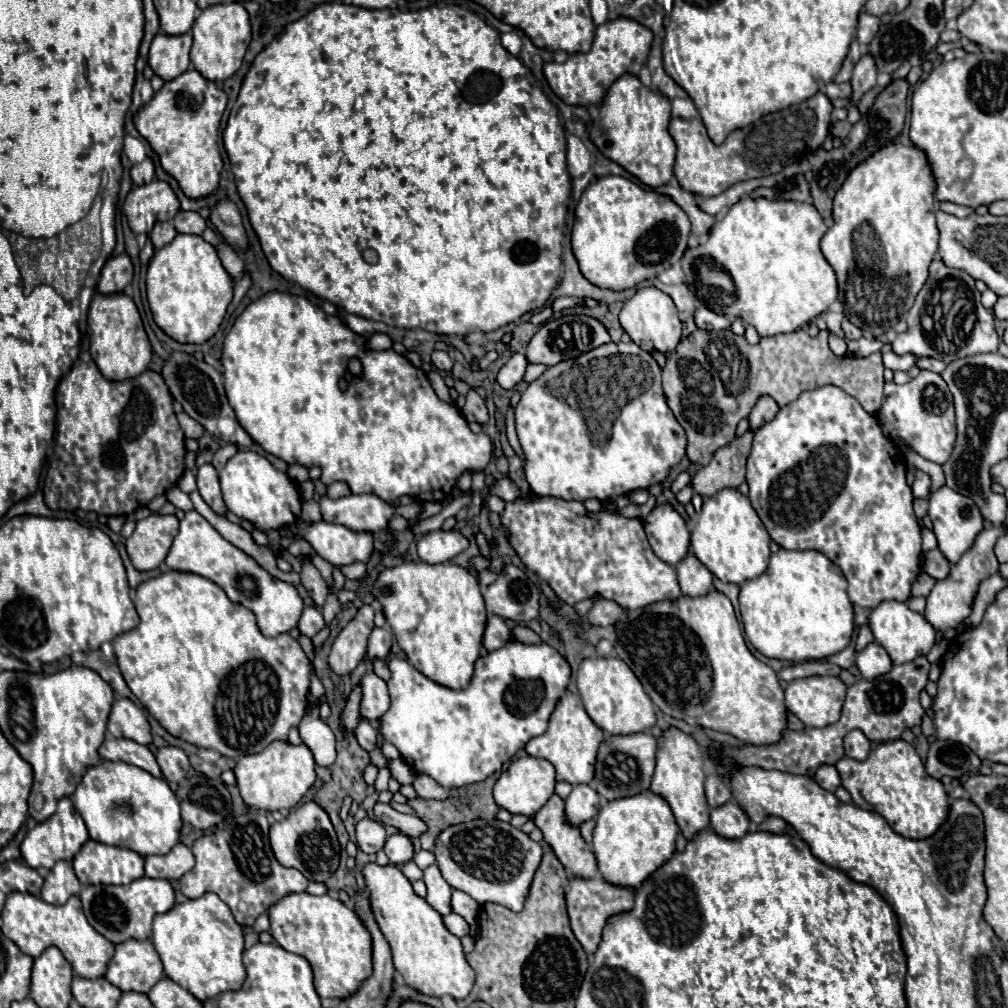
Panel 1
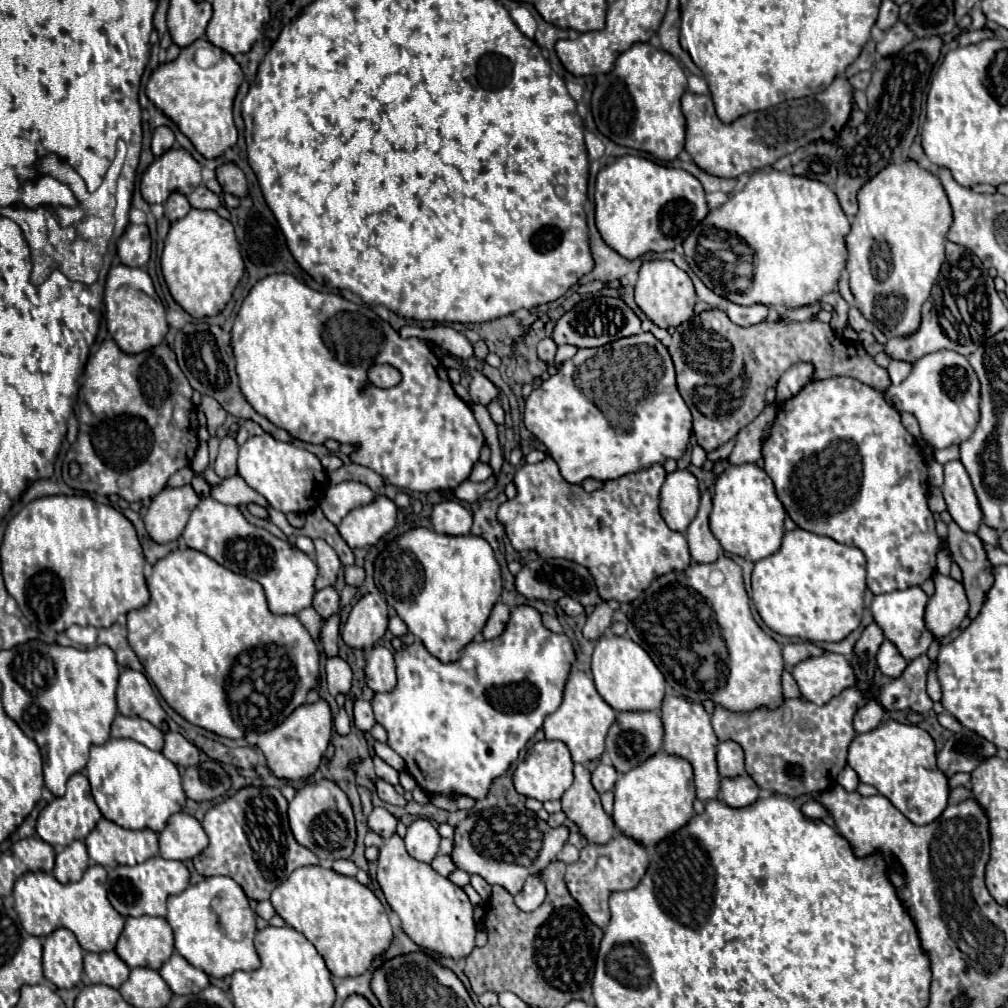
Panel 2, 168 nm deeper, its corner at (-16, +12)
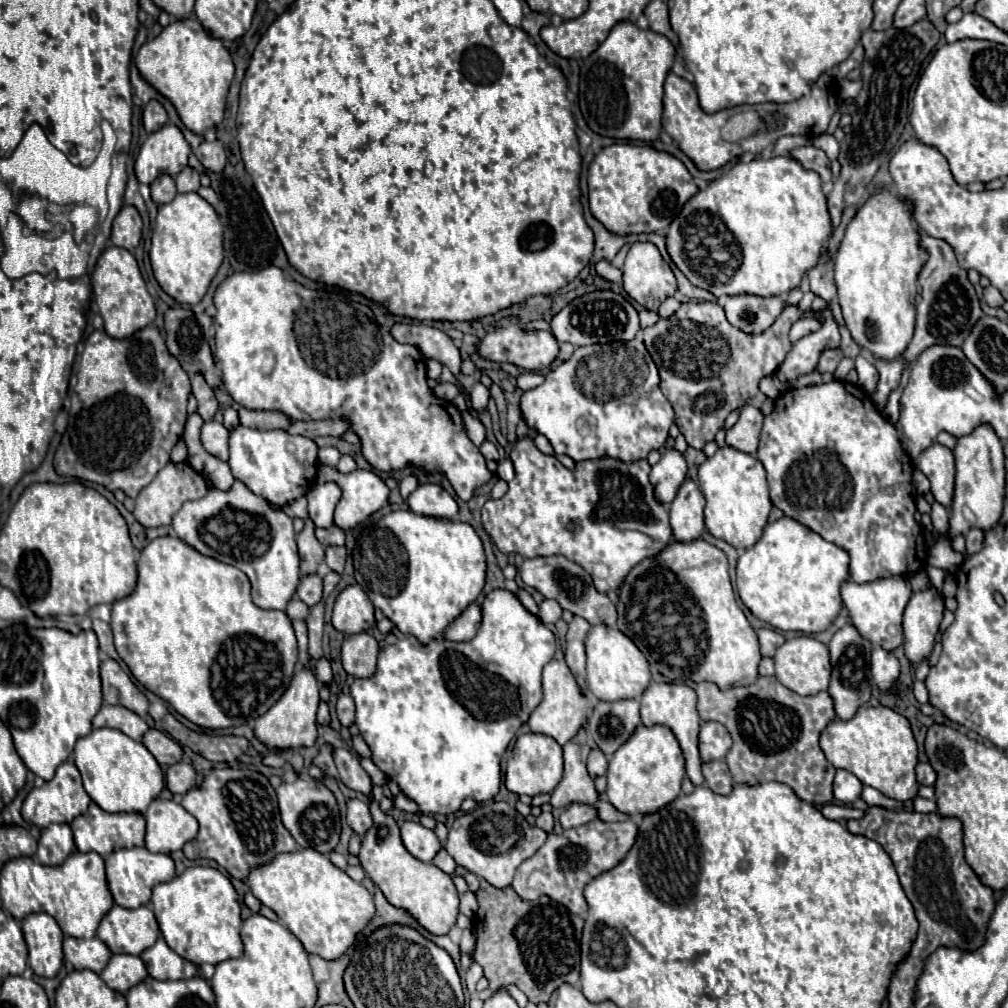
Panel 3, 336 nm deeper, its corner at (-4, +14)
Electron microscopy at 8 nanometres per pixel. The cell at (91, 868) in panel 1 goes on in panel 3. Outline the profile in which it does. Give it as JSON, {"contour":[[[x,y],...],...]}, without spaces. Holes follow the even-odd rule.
{"contour":[[[90,803],[88,811],[84,815],[78,815],[72,823],[74,843],[80,853],[100,853],[106,857],[108,853],[116,849],[132,849],[144,845],[144,817],[138,813],[106,813],[96,803]]]}

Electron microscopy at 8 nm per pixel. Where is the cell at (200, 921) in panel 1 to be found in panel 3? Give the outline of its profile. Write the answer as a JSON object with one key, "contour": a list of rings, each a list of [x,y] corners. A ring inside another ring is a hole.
{"contour":[[[188,867],[170,883],[156,885],[152,889],[152,907],[168,947],[186,961],[192,961],[194,965],[218,965],[244,955],[240,941],[240,899],[230,879],[218,869]]]}

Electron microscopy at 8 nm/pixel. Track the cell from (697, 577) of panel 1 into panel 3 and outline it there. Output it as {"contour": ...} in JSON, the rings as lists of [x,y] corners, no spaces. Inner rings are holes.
{"contour":[[[686,479],[670,505],[670,525],[680,543],[696,541],[704,531],[704,495],[692,479]]]}

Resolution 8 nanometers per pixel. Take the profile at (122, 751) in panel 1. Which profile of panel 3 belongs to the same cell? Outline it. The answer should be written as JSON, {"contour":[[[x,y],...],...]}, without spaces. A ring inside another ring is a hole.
{"contour":[[[102,705],[98,715],[94,717],[92,725],[94,725],[94,729],[102,729],[102,727],[118,729],[118,731],[126,733],[128,737],[132,737],[134,741],[140,741],[144,737],[144,733],[148,731],[148,725],[142,717],[138,717],[134,711],[120,707],[120,705]]]}

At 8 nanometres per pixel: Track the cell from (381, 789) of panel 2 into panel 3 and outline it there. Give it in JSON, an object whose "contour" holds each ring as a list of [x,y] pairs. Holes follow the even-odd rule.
{"contour":[[[336,749],[334,751],[334,761],[340,773],[340,781],[354,791],[360,791],[364,795],[372,793],[372,779],[370,775],[362,769],[360,757],[350,753],[348,749]]]}

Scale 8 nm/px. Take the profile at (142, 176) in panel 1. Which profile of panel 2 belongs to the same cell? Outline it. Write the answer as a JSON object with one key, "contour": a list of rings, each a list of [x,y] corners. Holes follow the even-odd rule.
{"contour":[[[162,125],[154,131],[154,137],[152,137],[152,153],[154,157],[160,157],[164,151],[168,151],[168,147],[174,147],[174,133],[170,127]]]}

